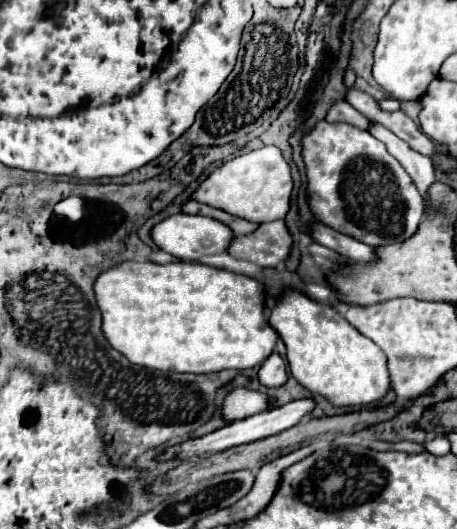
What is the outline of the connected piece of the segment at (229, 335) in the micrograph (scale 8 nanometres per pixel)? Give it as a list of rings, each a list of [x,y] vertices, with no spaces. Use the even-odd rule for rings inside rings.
[[[124,260],[100,272],[94,296],[102,314],[102,332],[108,344],[136,366],[160,372],[210,374],[220,370],[246,370],[260,366],[274,350],[278,334],[266,320],[264,288],[258,280],[196,262],[154,264]]]

